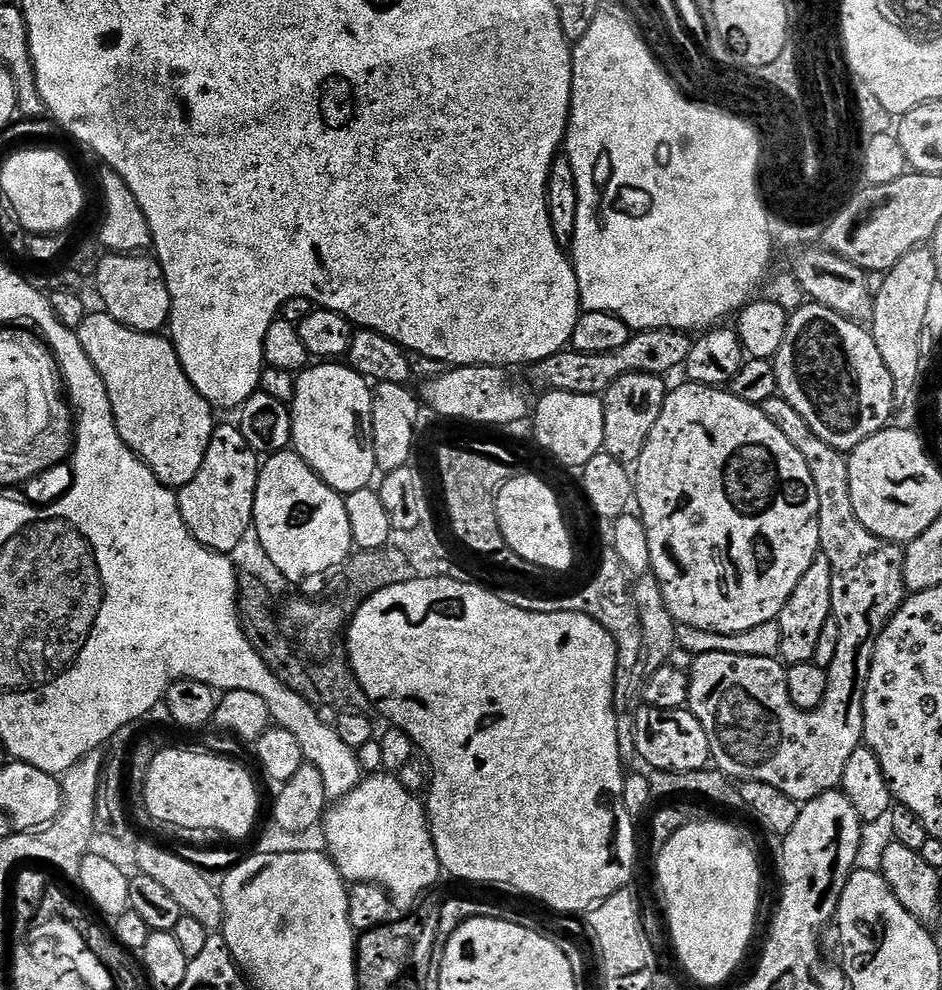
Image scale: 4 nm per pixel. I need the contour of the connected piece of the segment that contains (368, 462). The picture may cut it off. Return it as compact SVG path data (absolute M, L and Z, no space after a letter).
M316 362L296 376L296 389L290 405L291 447L320 475L322 482L341 494L367 488L378 476L372 437L372 390L373 385L344 362Z

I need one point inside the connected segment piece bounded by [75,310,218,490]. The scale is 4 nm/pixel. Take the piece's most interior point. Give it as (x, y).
(158, 412)

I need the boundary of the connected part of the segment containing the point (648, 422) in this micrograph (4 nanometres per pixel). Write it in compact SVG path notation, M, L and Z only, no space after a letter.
M631 372L618 378L618 382L614 382L606 389L602 397L606 418L603 452L610 454L610 458L618 458L618 462L626 466L635 465L636 459L642 454L642 446L646 446L646 438L650 438L650 430L654 430L654 422L658 422L658 414L662 414L664 400L670 391L669 385L664 385L664 382L666 382L664 376Z

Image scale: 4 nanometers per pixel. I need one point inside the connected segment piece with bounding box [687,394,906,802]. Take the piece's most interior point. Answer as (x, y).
(755, 732)

